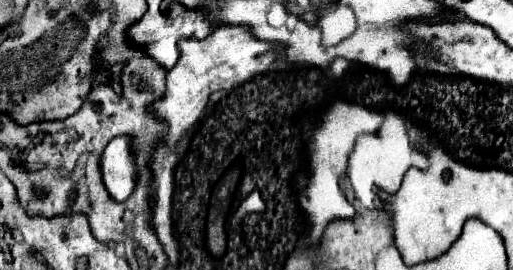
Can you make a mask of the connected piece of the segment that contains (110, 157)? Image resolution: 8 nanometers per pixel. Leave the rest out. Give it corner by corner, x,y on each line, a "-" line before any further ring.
113,138
99,158
101,176
107,192
113,200
123,202
131,196
135,188
135,164
129,148
129,138

